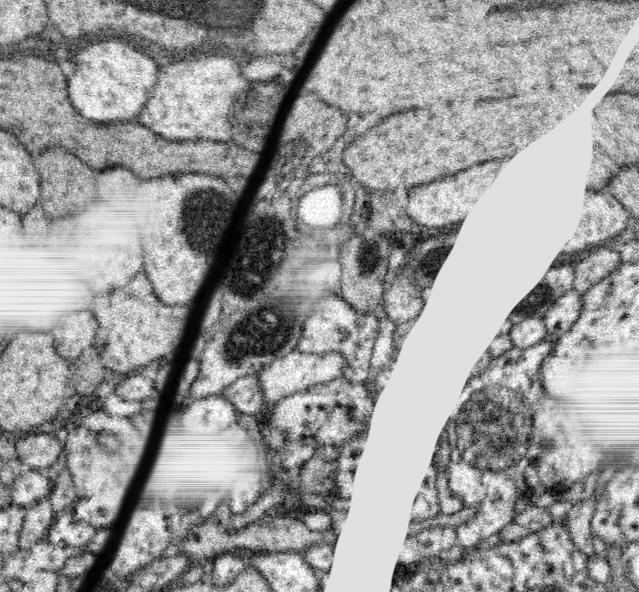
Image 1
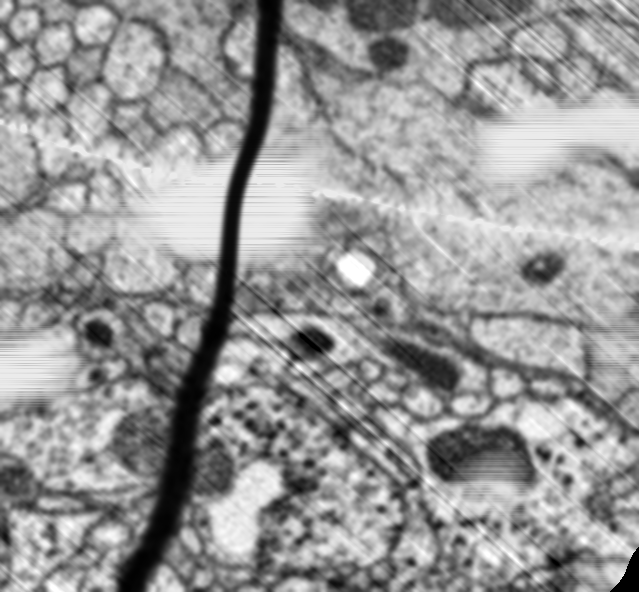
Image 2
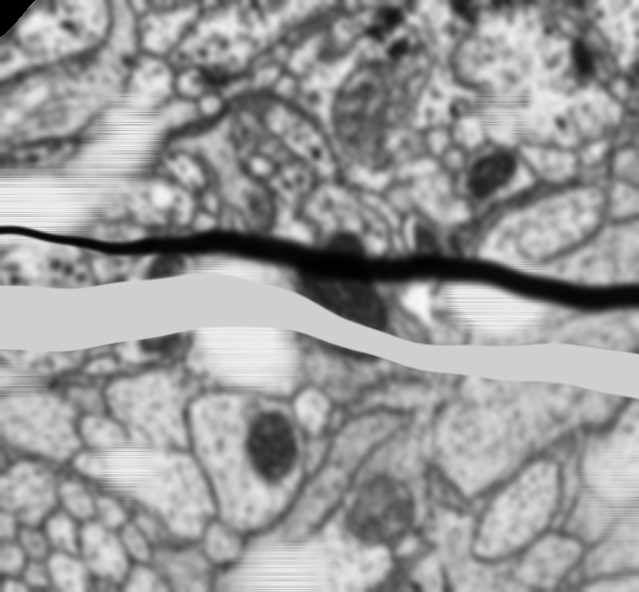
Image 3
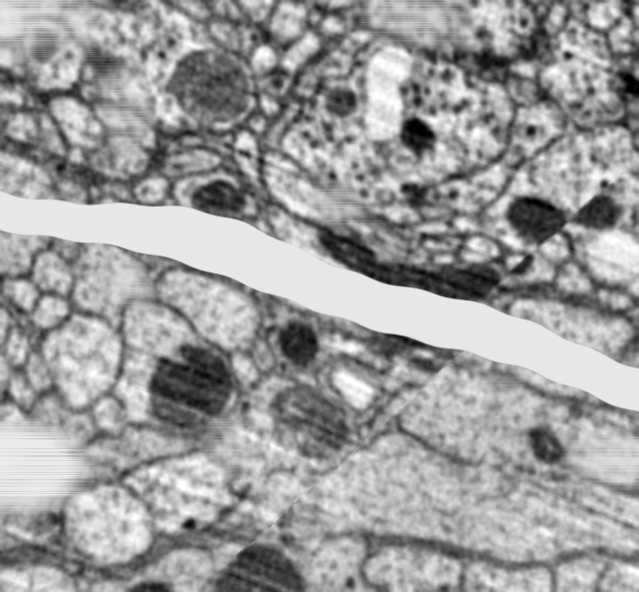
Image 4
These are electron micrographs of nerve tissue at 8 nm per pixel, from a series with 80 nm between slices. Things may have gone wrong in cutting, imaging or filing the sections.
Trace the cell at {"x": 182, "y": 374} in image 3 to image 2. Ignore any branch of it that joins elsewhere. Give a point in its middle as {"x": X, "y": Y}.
{"x": 136, "y": 260}

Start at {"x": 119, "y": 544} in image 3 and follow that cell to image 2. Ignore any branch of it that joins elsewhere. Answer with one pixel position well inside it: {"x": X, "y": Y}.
{"x": 88, "y": 113}

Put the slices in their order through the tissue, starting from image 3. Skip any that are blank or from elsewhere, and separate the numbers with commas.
3, 1, 4, 2

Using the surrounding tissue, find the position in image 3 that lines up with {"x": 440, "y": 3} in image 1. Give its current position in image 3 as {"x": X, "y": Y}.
{"x": 604, "y": 339}

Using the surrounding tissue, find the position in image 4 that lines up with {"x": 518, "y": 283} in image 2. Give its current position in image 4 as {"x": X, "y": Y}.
{"x": 523, "y": 414}

